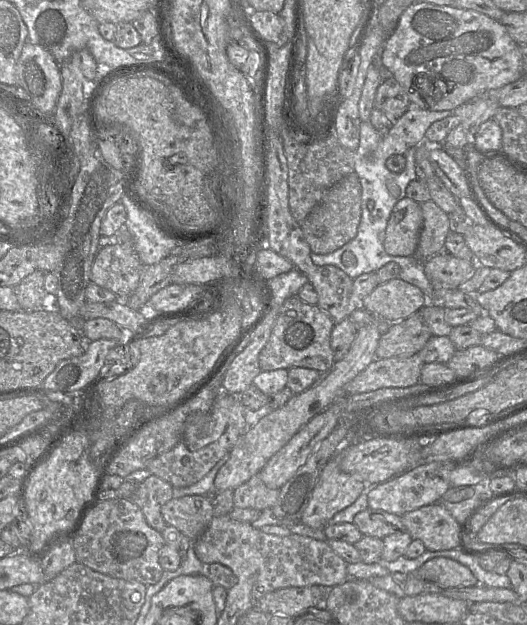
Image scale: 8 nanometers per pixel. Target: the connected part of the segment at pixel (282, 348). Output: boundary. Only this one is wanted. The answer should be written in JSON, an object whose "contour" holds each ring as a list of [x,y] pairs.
{"contour":[[[298,295],[287,298],[281,305],[271,335],[259,354],[260,369],[272,371],[304,367],[320,373],[329,371],[335,363],[330,344],[334,325],[332,318],[317,304],[308,304]]]}

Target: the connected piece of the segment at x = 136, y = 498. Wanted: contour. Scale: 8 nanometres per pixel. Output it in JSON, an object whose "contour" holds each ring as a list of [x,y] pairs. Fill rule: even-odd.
{"contour":[[[151,474],[129,498],[142,510],[150,527],[162,533],[167,524],[163,519],[161,508],[173,498],[173,486],[160,477]]]}

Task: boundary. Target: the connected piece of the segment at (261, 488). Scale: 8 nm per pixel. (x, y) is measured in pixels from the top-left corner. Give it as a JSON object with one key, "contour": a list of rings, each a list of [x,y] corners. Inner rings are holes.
{"contour":[[[258,473],[234,489],[234,507],[259,511],[271,509],[277,503],[279,494],[280,489],[268,488]]]}

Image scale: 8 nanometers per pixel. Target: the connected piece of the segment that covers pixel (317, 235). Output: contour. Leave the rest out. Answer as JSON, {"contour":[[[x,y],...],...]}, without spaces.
{"contour":[[[348,174],[326,191],[321,202],[300,223],[312,253],[332,253],[355,238],[361,220],[361,190],[357,174]]]}

